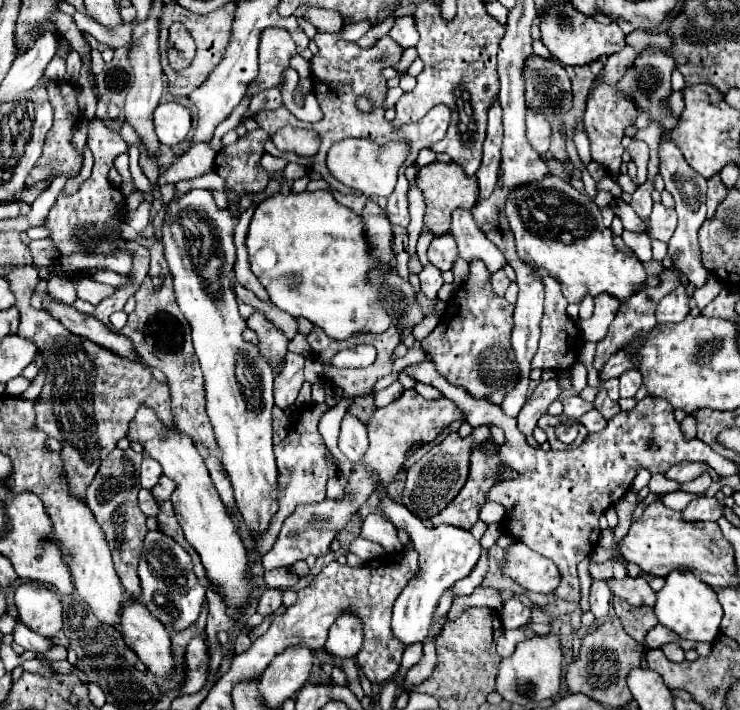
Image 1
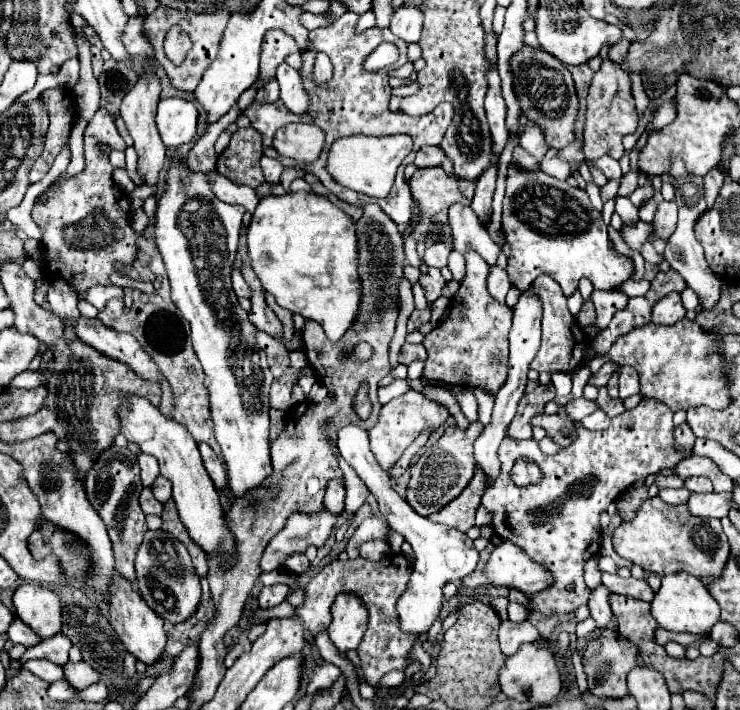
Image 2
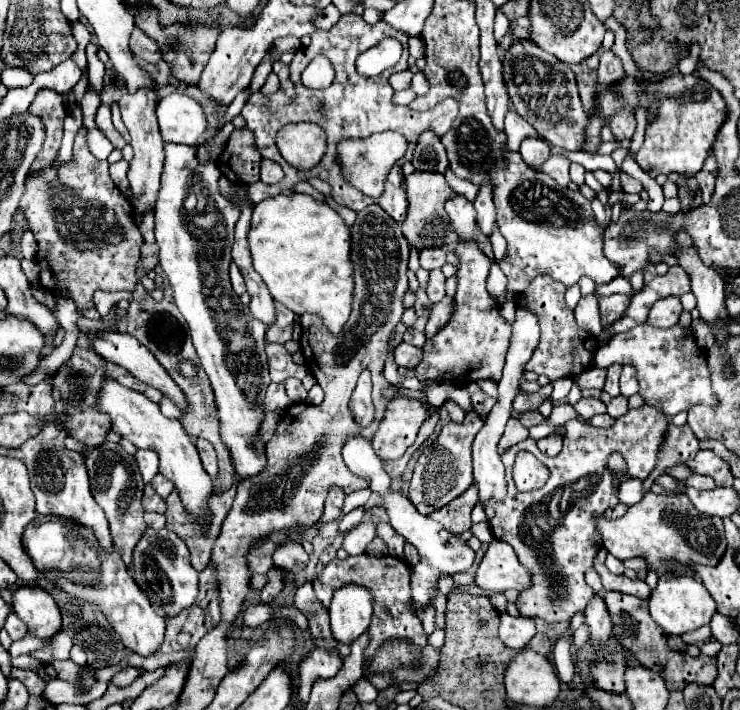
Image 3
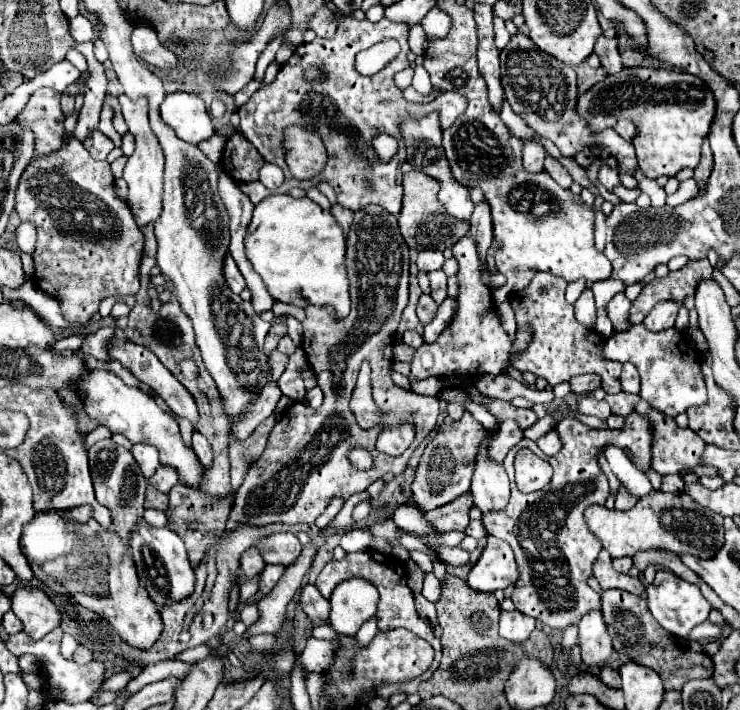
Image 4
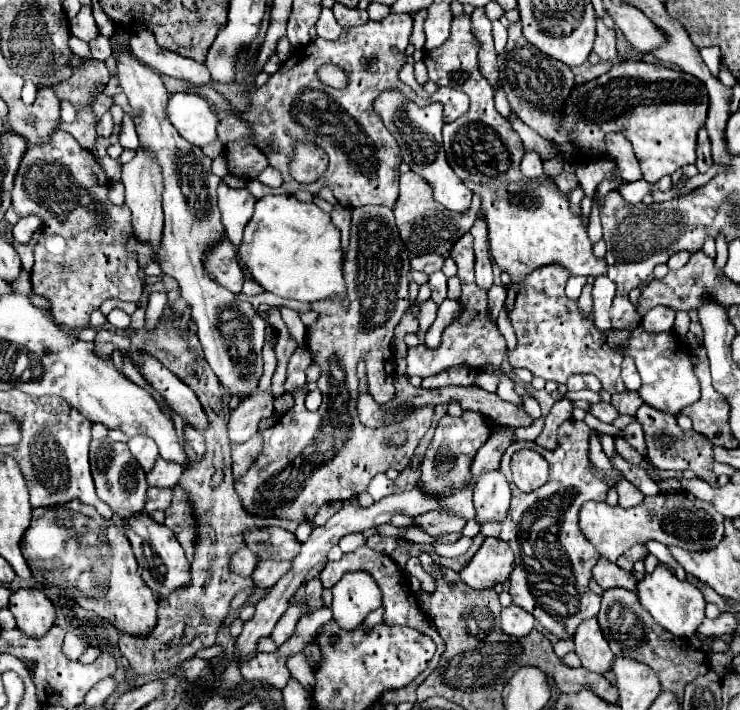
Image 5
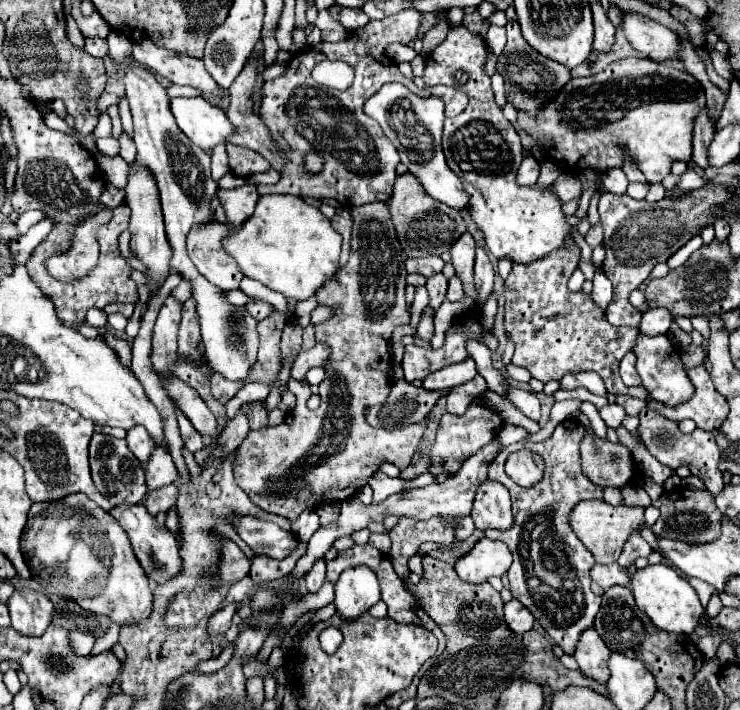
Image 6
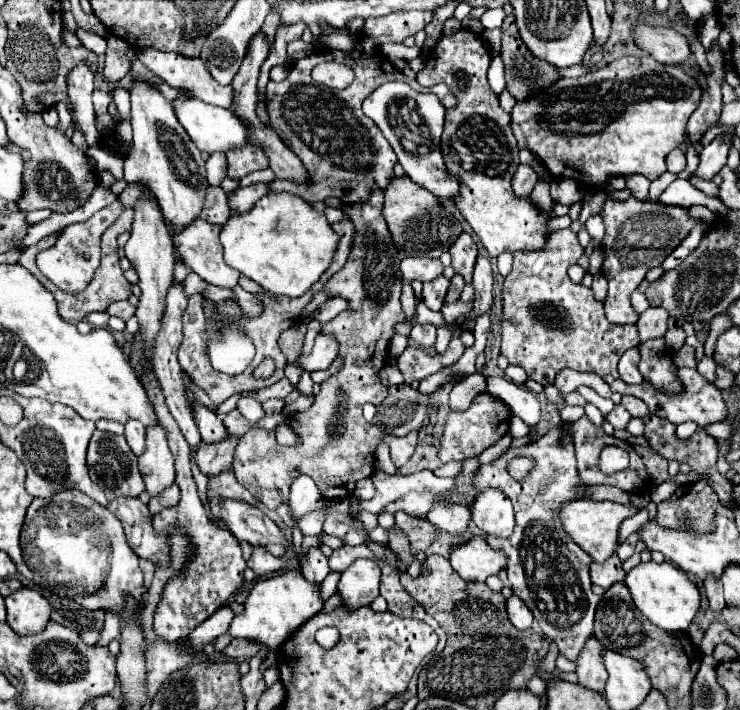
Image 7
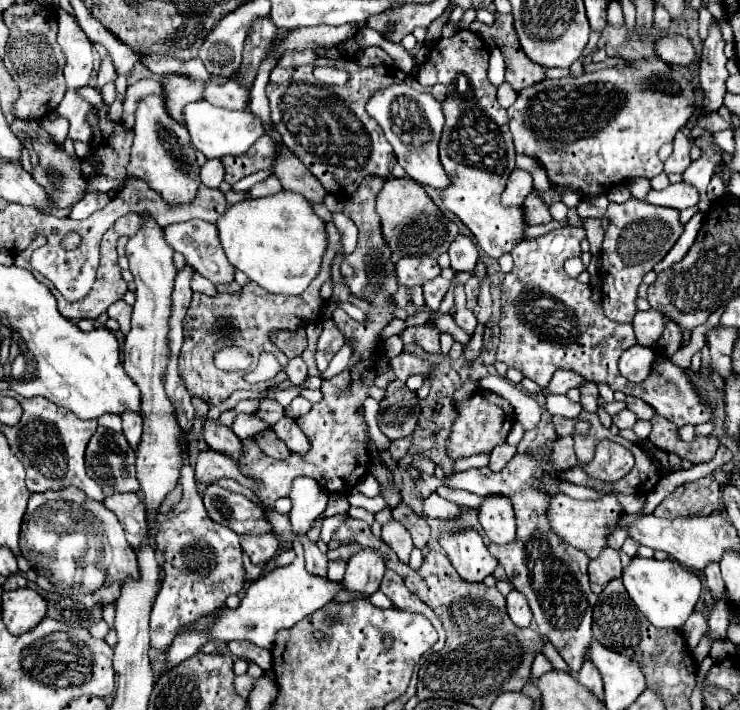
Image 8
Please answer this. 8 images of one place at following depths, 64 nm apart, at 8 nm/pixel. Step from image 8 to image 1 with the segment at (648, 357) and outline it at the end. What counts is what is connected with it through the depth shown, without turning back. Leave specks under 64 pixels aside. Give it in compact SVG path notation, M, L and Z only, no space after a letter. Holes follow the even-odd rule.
M636 370L624 372L624 376L620 376L620 398L632 398L640 386L642 386L640 372Z

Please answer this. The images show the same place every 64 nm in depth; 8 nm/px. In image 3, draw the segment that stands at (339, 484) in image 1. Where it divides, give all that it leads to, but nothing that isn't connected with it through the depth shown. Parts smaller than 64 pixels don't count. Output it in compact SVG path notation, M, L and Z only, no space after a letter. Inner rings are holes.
M336 486L330 488L330 492L326 498L324 512L319 520L320 524L328 523L338 519L342 515L342 507L346 495Z

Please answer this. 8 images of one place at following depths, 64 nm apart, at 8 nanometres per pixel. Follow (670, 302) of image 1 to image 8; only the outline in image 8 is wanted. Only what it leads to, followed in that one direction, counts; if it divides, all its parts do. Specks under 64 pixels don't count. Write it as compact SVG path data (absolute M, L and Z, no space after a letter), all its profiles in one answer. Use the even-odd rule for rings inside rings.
M648 310L648 312L638 312L634 316L634 334L638 344L642 346L654 346L664 330L664 314L658 310Z

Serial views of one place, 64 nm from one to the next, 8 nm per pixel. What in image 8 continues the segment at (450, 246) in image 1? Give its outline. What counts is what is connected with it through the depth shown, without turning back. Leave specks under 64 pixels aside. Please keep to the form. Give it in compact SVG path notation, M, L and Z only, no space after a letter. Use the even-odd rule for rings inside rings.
M400 258L396 262L396 278L398 284L406 288L422 286L424 282L436 278L440 274L440 266L434 258L420 258L420 260L406 260Z

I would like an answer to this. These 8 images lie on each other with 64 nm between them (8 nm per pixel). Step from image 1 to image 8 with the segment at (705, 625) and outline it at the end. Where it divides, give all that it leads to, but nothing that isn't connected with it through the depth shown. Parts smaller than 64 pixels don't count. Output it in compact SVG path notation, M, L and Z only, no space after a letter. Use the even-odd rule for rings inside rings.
M634 556L632 562L622 572L624 588L628 590L634 604L656 628L680 628L686 618L692 614L698 598L702 580L688 568L682 568L676 560L656 560Z

